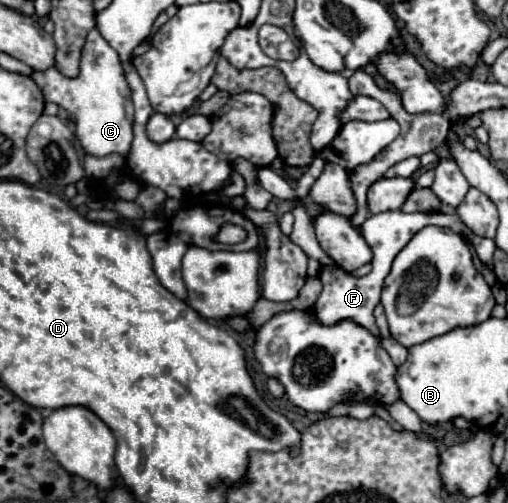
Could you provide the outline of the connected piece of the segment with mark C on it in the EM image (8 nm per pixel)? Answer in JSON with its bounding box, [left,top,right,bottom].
[34,29,134,157]

